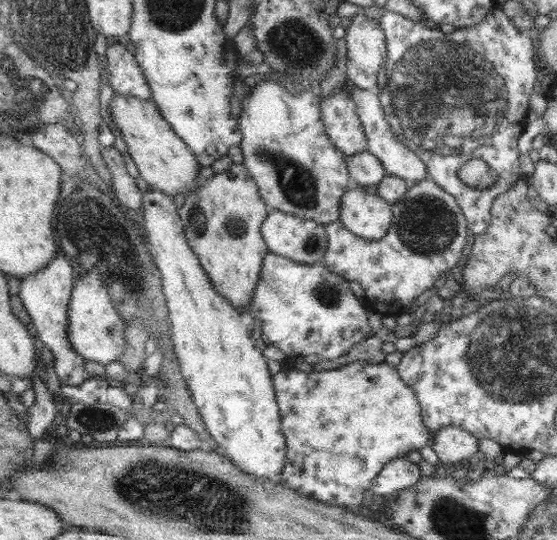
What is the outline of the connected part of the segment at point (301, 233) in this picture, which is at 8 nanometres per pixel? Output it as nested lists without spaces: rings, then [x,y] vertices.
[[[273,209],[266,224],[262,226],[262,233],[265,234],[267,244],[275,254],[307,264],[323,263],[326,260],[330,234],[326,224],[317,222],[315,219],[301,218],[299,215]]]

